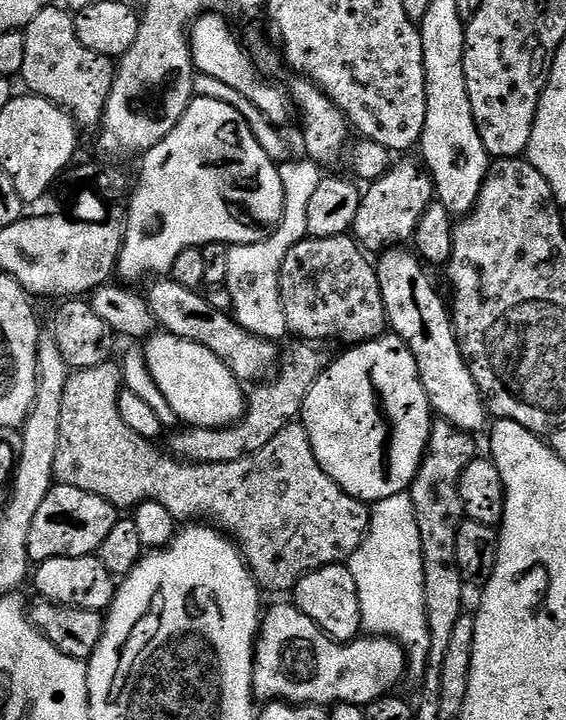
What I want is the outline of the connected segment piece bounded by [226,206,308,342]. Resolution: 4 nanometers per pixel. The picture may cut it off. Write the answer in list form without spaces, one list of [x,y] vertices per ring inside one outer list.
[[[303,207],[285,211],[284,221],[268,239],[257,244],[233,244],[228,249],[230,274],[226,287],[232,299],[231,315],[248,332],[264,340],[280,342],[289,335],[286,314],[280,305],[280,271],[286,254],[296,243],[308,236]]]

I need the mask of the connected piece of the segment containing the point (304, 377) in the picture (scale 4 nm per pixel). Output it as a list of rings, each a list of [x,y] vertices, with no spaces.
[[[292,342],[288,348],[288,353],[283,353],[278,367],[275,369],[273,378],[265,379],[257,383],[253,392],[249,391],[246,396],[246,411],[243,416],[234,424],[226,428],[193,428],[191,426],[181,427],[181,432],[176,432],[168,440],[167,451],[175,456],[177,460],[187,460],[190,464],[217,464],[218,462],[238,462],[238,458],[253,456],[266,442],[270,442],[288,424],[293,423],[299,417],[302,406],[306,402],[306,394],[310,394],[310,386],[324,373],[324,369],[330,363],[330,356],[323,352],[323,347],[317,346],[312,342]]]

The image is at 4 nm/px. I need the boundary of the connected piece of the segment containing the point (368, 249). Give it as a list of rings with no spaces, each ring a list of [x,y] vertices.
[[[412,158],[393,166],[382,178],[371,181],[361,195],[358,206],[358,218],[354,218],[351,235],[357,244],[368,254],[379,254],[401,242],[408,242],[416,235],[418,222],[422,222],[422,214],[434,203],[436,188],[427,171],[416,172],[416,164]]]

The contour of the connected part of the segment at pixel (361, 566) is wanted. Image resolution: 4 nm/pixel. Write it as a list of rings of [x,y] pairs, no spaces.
[[[408,492],[371,505],[368,532],[346,566],[354,574],[354,586],[358,586],[361,629],[369,637],[387,636],[402,645],[408,657],[407,675],[423,677],[432,643],[426,618],[422,534],[418,534],[418,518]]]

